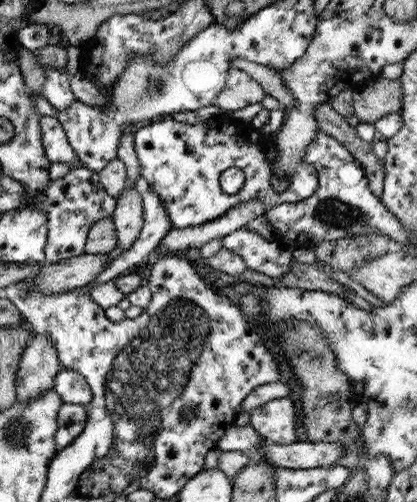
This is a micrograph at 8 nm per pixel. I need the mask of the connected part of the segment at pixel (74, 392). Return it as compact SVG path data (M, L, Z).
M61 367L54 380L54 390L63 403L87 405L91 403L93 394L89 384L79 372Z

